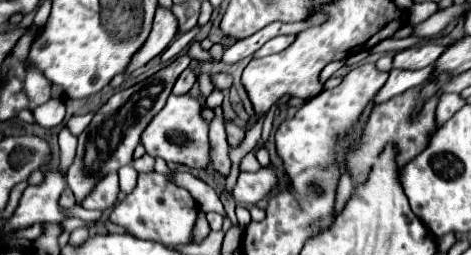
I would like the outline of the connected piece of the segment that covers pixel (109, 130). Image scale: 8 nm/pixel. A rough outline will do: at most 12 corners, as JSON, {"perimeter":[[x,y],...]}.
{"perimeter":[[187,55],[117,91],[79,135],[77,203],[133,161]]}

